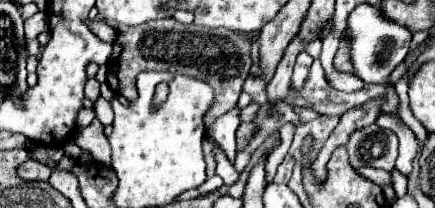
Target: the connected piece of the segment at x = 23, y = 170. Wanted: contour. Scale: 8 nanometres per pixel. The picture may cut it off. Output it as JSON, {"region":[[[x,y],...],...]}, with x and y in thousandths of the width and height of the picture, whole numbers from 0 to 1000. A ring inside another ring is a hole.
{"region":[[[71,760],[39,808],[39,837],[57,865],[113,865],[113,846],[117,846],[113,827],[117,827],[117,808],[99,808],[99,788],[90,788]]]}

